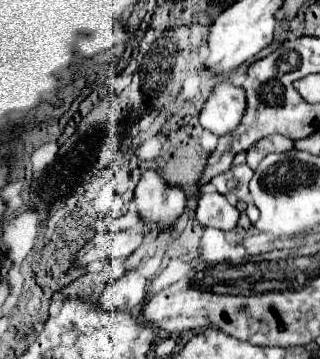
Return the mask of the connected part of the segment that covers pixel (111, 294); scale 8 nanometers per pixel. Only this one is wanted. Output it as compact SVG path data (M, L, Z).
M135 268L127 270L125 276L121 276L119 280L107 286L99 302L105 310L113 310L113 312L135 308L145 298L145 286L147 286L147 278L139 274L139 270Z

